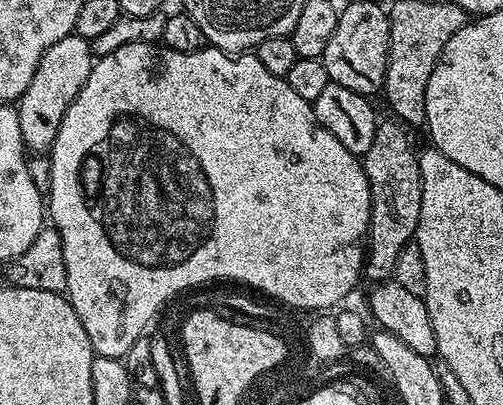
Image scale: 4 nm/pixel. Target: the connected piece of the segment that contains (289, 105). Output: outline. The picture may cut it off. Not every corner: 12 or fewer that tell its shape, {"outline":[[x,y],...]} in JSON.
{"outline":[[252,52],[99,55],[46,210],[93,355],[213,276],[328,312],[371,207]]}

